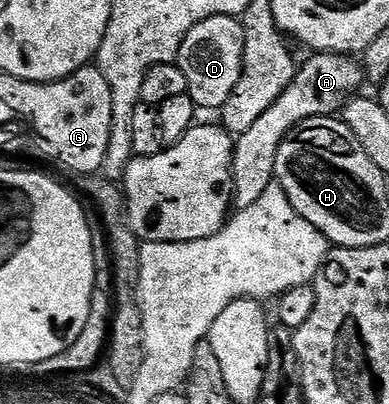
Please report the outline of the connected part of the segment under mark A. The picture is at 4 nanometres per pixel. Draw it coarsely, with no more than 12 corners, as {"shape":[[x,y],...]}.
{"shape":[[314,53],[292,83],[237,134],[233,208],[275,184],[287,133],[341,114],[361,90],[353,56]]}

